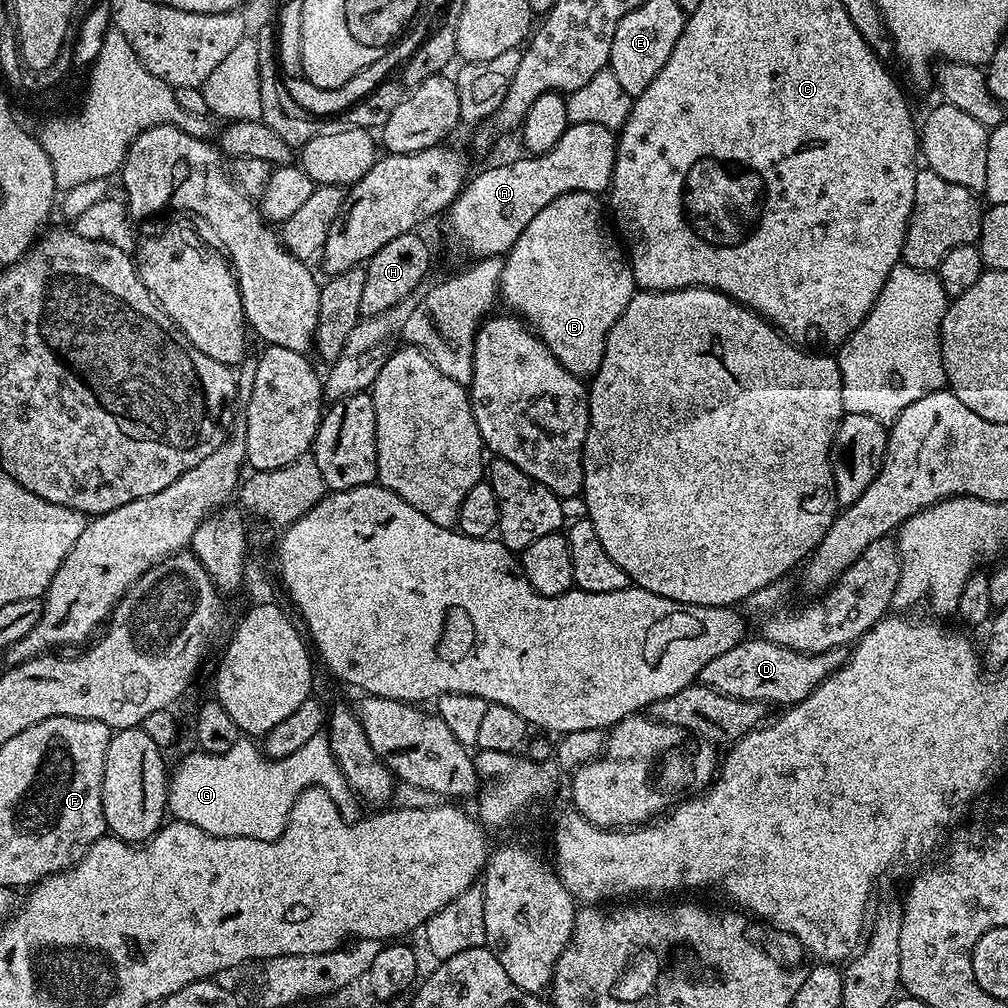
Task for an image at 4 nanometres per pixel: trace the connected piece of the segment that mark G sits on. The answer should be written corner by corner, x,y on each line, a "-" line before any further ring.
319,734
310,738
294,754
273,760
264,755
259,747
248,738
242,738
230,750
222,754
210,754
193,750
168,781
168,812
175,819
190,822
198,830
206,830
215,836
241,836
255,840
276,840
286,830
288,815
294,806
296,796
304,788
331,786
333,789
345,787
342,770
336,765
336,756
330,750
327,735

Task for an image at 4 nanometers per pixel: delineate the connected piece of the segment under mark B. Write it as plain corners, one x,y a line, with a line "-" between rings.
567,192
558,198
554,198
554,202
550,202
550,206
545,206
530,222
530,226
526,226
526,230
522,230
522,234
518,234
518,242
514,242
514,246
503,259
504,265
502,266
498,296
502,302
504,299
504,304
508,307
505,309
518,314
520,319
540,337
541,342
550,350
550,354
554,354
554,358
558,358
558,362
562,362
562,366
566,366
566,370
570,370
570,374
581,378
595,376
602,366
602,358
606,350
606,338
610,334
614,322
618,322
618,318
622,318
622,310
626,310
626,306
630,306
630,298
636,295
638,291
636,280
632,276
632,265
626,259
625,249
606,215
606,208
601,197
595,192

